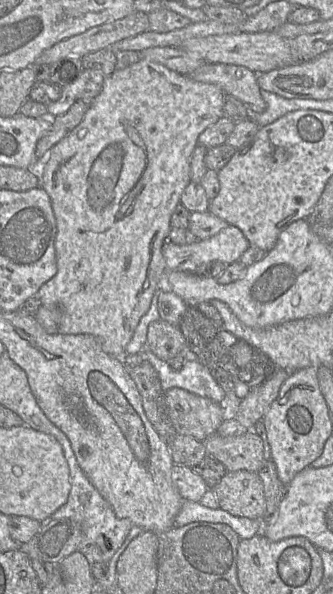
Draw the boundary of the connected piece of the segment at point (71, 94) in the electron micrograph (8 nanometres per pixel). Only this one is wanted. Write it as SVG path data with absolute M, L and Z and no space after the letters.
M83 70L74 82L61 88L57 101L46 106L48 117L51 119L65 114L77 100L90 103L101 92L105 77L98 70Z

